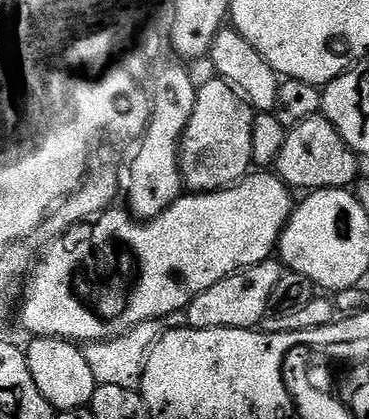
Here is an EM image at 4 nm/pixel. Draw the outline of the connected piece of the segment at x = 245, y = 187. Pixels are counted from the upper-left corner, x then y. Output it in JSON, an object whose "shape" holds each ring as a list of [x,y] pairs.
{"shape":[[[252,172],[241,178],[235,186],[229,186],[226,190],[213,190],[211,194],[192,192],[187,196],[177,198],[176,203],[170,209],[151,220],[137,220],[124,208],[121,208],[121,210],[109,208],[99,215],[91,225],[77,224],[70,226],[63,231],[62,236],[56,236],[56,239],[45,248],[44,255],[41,258],[39,255],[35,259],[34,265],[26,279],[22,297],[18,302],[20,322],[29,330],[29,335],[37,338],[65,338],[68,342],[77,344],[109,342],[111,338],[120,338],[127,334],[129,330],[133,330],[136,326],[142,326],[146,322],[166,320],[171,314],[187,311],[189,304],[194,300],[194,296],[206,292],[206,288],[214,288],[214,284],[218,284],[218,280],[222,280],[226,276],[236,274],[240,270],[245,270],[251,266],[257,266],[259,262],[269,261],[277,253],[280,245],[280,234],[284,230],[284,225],[287,224],[288,217],[292,215],[294,209],[293,191],[285,186],[284,181],[272,172]]]}

